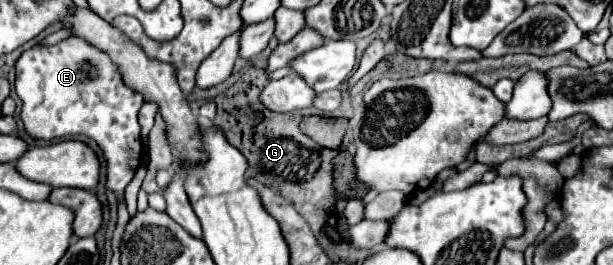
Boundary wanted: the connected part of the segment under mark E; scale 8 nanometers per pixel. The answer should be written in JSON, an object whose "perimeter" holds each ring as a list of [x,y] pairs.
{"perimeter":[[[68,38],[52,46],[34,44],[32,48],[24,50],[16,62],[16,94],[22,100],[20,118],[24,128],[30,136],[42,140],[54,138],[74,138],[74,136],[90,136],[100,144],[108,162],[108,190],[116,192],[124,202],[124,188],[134,178],[134,172],[142,164],[142,138],[140,138],[140,124],[138,112],[146,102],[144,96],[132,92],[120,72],[116,72],[116,64],[108,60],[108,54],[100,52],[100,48],[92,48],[92,44],[80,38]]]}

